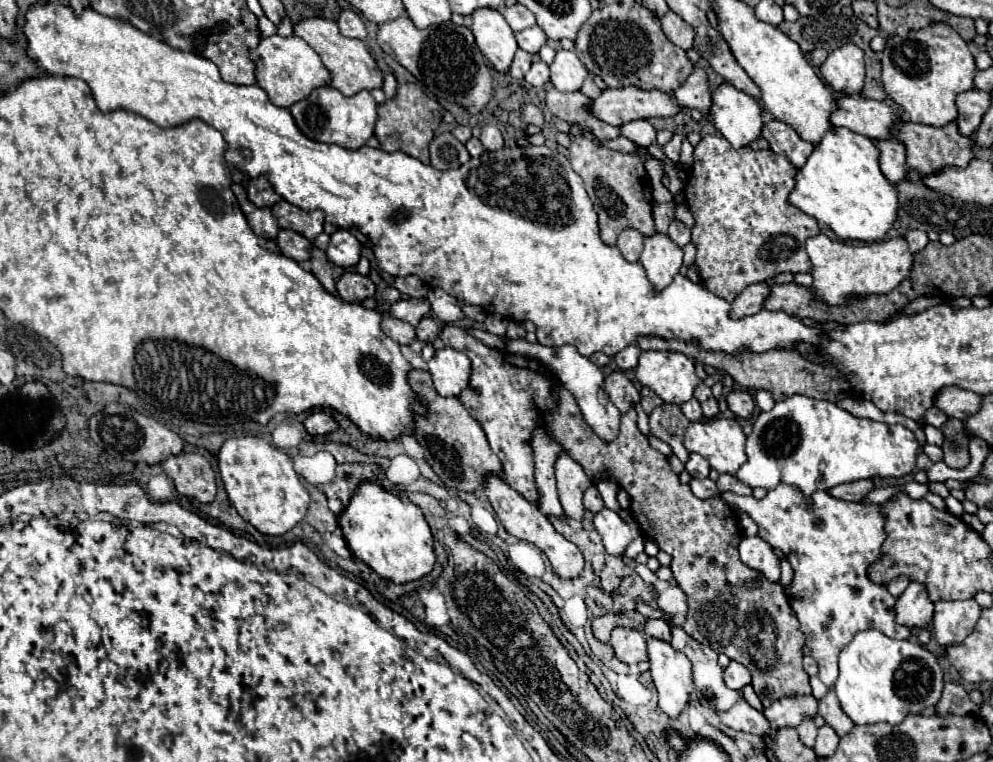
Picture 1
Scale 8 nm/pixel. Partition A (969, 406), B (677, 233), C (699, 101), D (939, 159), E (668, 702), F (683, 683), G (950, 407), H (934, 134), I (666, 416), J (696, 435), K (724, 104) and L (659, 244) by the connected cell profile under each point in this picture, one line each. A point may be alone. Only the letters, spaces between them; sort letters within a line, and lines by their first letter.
A G
B
C
D H
E F
I
J
K
L

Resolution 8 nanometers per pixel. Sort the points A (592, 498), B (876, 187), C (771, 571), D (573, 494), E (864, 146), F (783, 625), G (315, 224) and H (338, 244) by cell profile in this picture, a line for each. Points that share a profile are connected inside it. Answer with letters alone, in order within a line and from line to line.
A
B E
C
D
F
G
H

